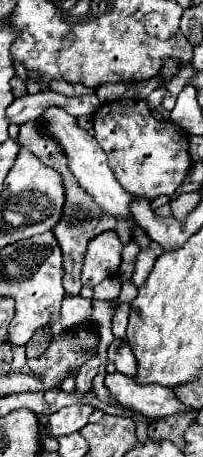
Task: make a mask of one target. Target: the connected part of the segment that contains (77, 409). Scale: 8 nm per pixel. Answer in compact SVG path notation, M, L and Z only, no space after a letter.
M89 405L63 407L63 409L55 411L49 417L47 433L53 435L53 437L61 437L61 435L75 433L75 431L79 431L79 429L83 429L87 425L87 419L89 419L91 413L93 413L93 409Z

